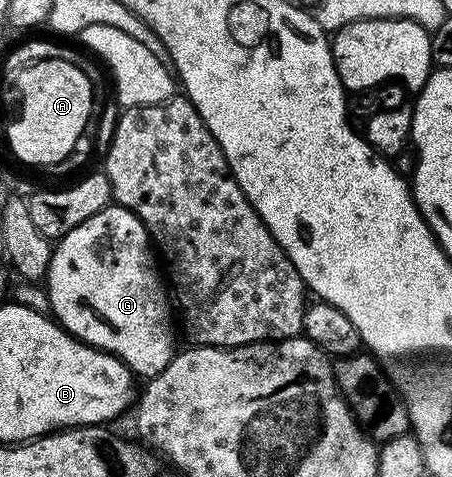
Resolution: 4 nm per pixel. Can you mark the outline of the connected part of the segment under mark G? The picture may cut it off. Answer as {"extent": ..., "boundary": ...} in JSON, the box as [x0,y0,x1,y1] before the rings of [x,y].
{"extent":[43,205,175,381],"boundary":[[[110,205],[95,213],[95,217],[87,217],[87,221],[75,225],[71,233],[56,240],[49,257],[49,271],[43,280],[50,299],[49,310],[56,322],[81,342],[90,343],[100,351],[123,360],[134,376],[141,378],[142,375],[145,381],[163,373],[175,354],[175,319],[171,314],[171,299],[162,280],[161,283],[157,280],[149,247],[151,251],[151,240],[143,221],[139,221],[139,217],[125,207]]]}

